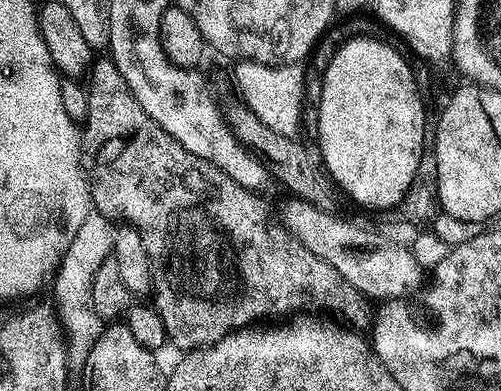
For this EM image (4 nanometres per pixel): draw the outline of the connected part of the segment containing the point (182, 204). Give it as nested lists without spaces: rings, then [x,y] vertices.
[[[109,58],[103,60],[96,59],[92,63],[89,73],[89,79],[85,84],[87,97],[89,98],[89,114],[86,124],[81,128],[81,152],[85,157],[85,171],[87,182],[91,186],[91,202],[94,211],[101,213],[105,218],[112,222],[122,222],[124,225],[133,227],[137,234],[141,234],[141,242],[145,242],[145,251],[149,254],[149,266],[151,267],[151,296],[153,297],[153,306],[157,314],[161,314],[161,322],[165,322],[168,341],[180,348],[180,353],[186,354],[192,350],[202,350],[208,348],[211,344],[216,344],[221,338],[225,338],[230,332],[236,331],[250,325],[261,316],[271,316],[277,312],[289,312],[293,308],[303,304],[325,304],[329,308],[336,308],[343,312],[350,304],[360,303],[361,297],[358,290],[329,262],[317,258],[312,251],[307,250],[298,239],[288,232],[282,223],[271,221],[271,216],[267,213],[267,208],[261,201],[255,200],[256,193],[249,188],[242,188],[233,178],[229,178],[227,172],[221,171],[217,166],[213,166],[205,158],[197,158],[197,154],[189,154],[181,142],[177,142],[167,133],[164,128],[157,126],[149,114],[133,98],[125,78],[121,78],[121,70]]]

